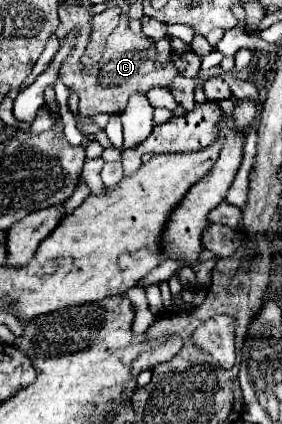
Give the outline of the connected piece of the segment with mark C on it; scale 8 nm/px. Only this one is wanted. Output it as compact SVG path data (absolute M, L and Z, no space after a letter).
M121 18L117 30L109 36L109 42L105 46L103 58L95 66L83 66L79 62L83 46L75 46L77 50L71 50L67 60L61 66L61 78L63 82L79 94L79 114L81 116L95 116L101 112L109 114L121 114L121 110L127 104L127 98L139 90L147 92L153 86L169 86L171 80L177 76L177 70L167 64L165 68L153 68L155 58L155 46L153 40L149 40L143 34L135 34L129 30L129 24L125 18Z

